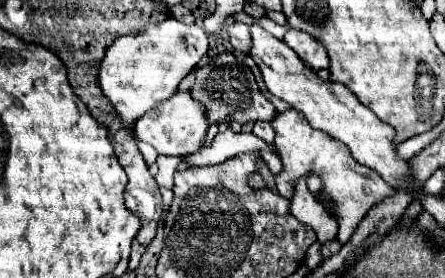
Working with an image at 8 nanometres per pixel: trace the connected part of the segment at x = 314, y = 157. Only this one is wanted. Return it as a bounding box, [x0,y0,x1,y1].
[262,109,394,245]

